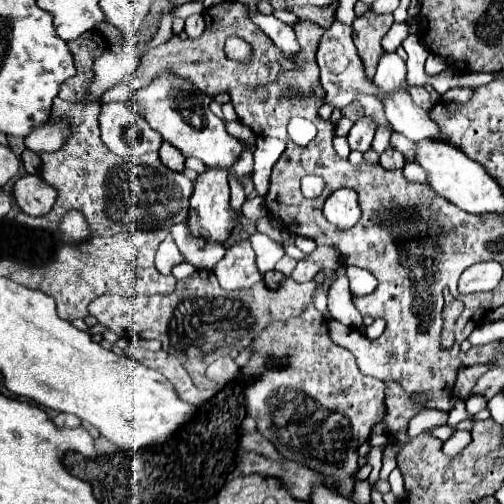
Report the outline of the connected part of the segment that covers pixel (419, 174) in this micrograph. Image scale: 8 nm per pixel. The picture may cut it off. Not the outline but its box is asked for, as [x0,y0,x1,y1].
[403,163,427,183]

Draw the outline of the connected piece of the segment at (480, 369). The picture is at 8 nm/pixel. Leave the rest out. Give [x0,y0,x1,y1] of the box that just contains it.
[453,365,491,397]

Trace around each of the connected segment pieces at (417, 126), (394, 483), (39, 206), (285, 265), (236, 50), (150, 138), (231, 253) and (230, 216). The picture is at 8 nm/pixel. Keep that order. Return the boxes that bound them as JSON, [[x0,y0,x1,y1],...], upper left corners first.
[[375,53,445,143],[389,469,405,501],[13,175,57,217],[275,255,297,278],[225,37,251,61],[99,103,163,157],[213,239,263,289],[189,169,237,241]]

